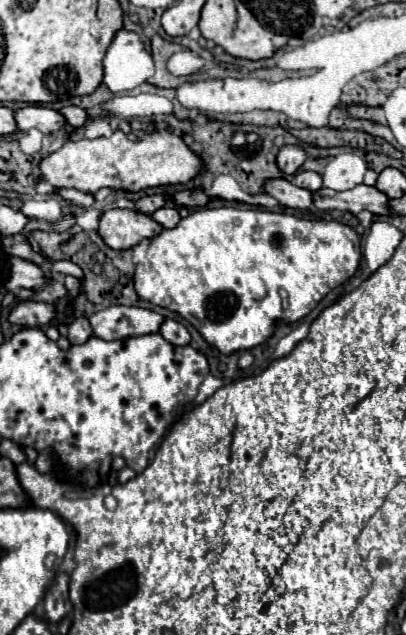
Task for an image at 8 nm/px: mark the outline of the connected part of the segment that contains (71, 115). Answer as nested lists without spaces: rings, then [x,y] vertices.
[[[66,105],[66,107],[60,109],[60,113],[64,115],[66,123],[72,125],[72,127],[82,127],[86,123],[86,119],[88,119],[88,113],[84,109],[76,107],[76,105]]]

